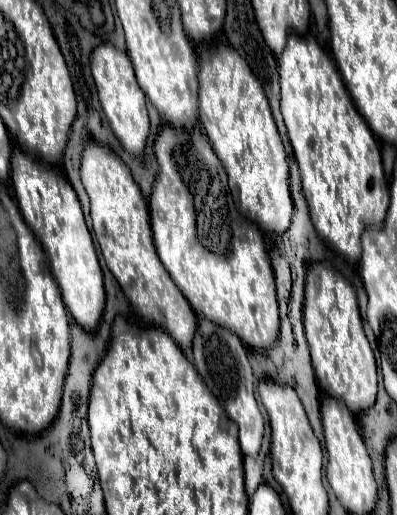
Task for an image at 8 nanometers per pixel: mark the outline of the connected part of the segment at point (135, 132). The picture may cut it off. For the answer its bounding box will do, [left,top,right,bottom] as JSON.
[91,44,149,156]

